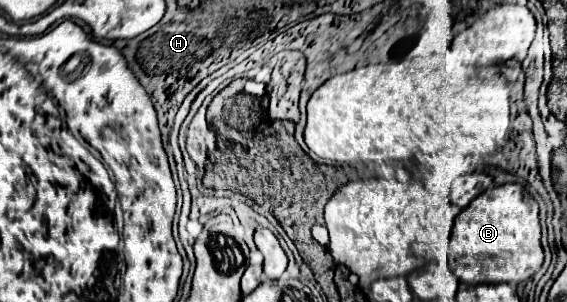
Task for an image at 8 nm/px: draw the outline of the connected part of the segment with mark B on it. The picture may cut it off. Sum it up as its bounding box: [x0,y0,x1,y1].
[448,183,542,285]

